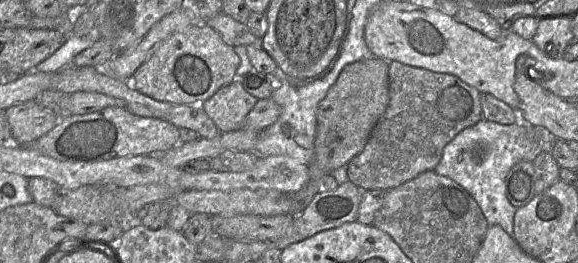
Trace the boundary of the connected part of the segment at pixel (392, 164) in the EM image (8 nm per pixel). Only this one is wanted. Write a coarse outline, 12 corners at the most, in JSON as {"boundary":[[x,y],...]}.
{"boundary":[[389,61],[388,107],[346,165],[363,192],[434,171],[482,119],[458,77]]}

